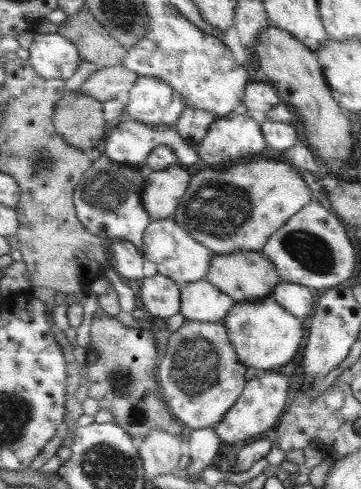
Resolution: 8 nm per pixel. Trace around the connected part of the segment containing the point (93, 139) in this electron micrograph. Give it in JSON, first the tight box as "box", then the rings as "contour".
{"box":[54,89,107,150],"contour":[[[81,89],[66,92],[55,109],[54,124],[67,143],[81,150],[97,147],[107,129],[103,101],[91,98]]]}

